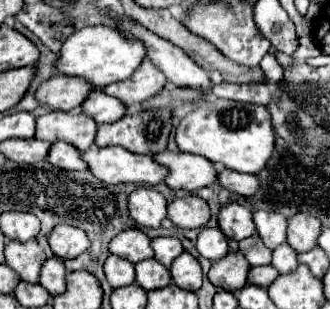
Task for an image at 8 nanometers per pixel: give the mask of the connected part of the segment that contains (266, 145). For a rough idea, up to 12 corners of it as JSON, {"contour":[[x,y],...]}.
{"contour":[[206,99],[176,143],[260,173],[276,135],[264,105]]}

